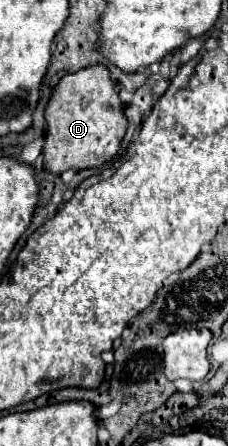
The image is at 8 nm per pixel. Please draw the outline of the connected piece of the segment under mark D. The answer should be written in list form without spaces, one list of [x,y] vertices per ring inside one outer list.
[[[90,65],[64,75],[46,105],[44,169],[60,175],[72,167],[92,169],[112,161],[120,151],[128,127],[124,111],[126,105],[118,95],[118,87],[110,77],[108,67]]]

